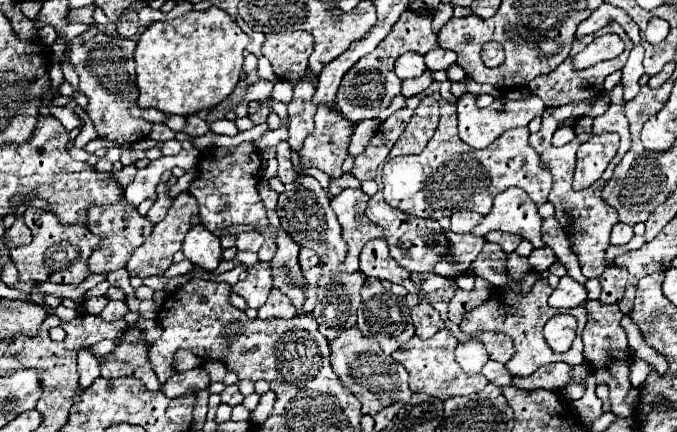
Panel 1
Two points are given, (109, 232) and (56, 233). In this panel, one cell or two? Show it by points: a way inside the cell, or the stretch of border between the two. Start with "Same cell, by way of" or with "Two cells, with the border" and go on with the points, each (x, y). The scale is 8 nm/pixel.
Two cells, with the border (87, 226), (97, 237), (100, 237), (99, 244), (93, 249), (88, 260), (89, 269), (92, 274)

